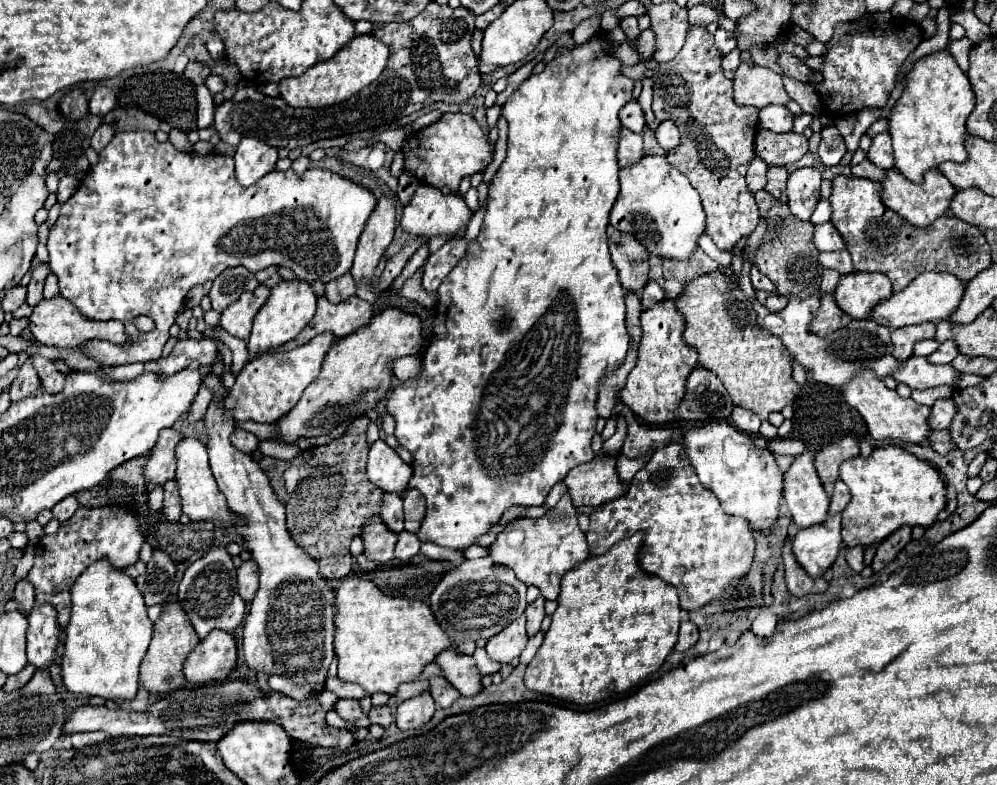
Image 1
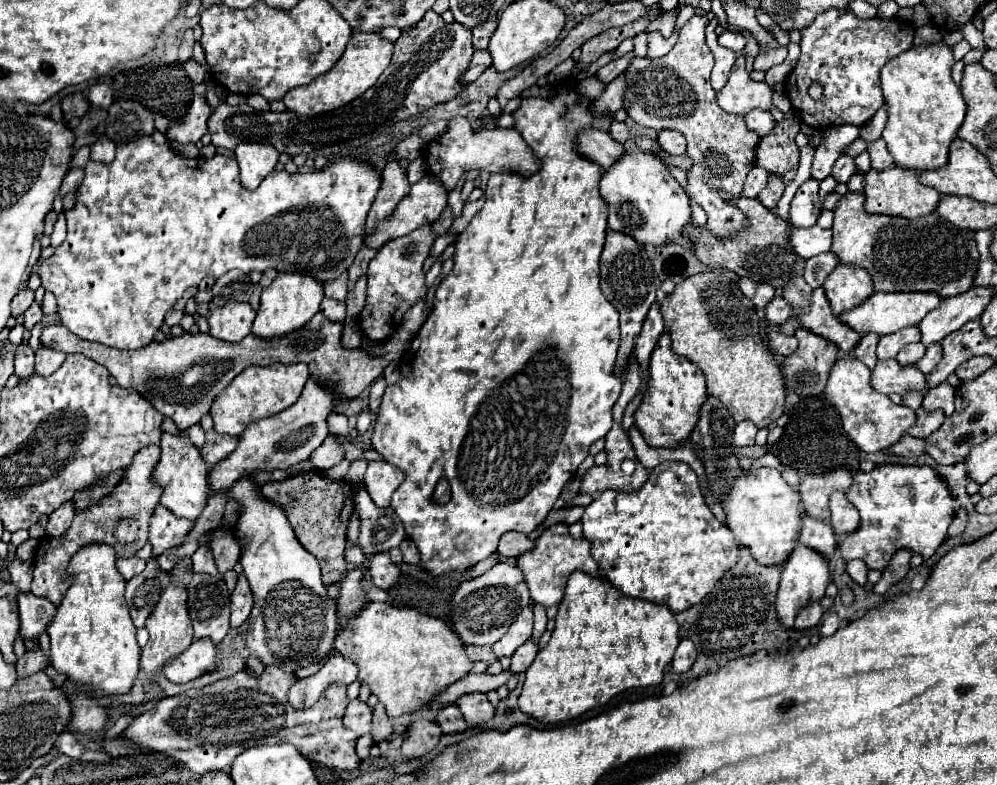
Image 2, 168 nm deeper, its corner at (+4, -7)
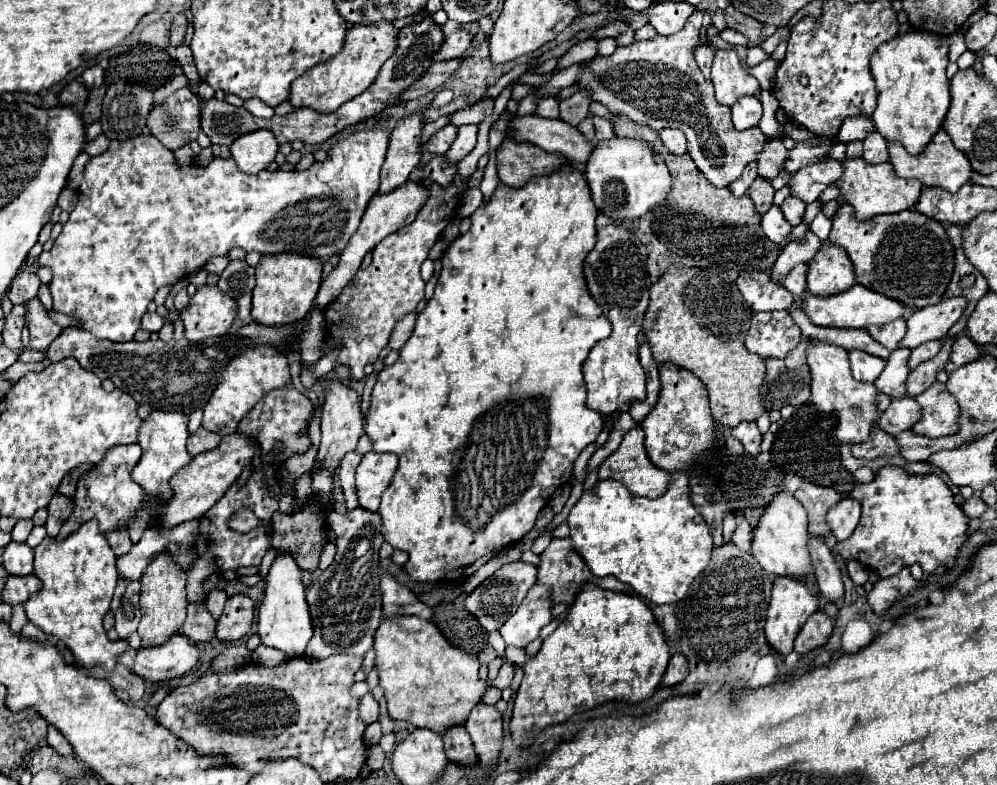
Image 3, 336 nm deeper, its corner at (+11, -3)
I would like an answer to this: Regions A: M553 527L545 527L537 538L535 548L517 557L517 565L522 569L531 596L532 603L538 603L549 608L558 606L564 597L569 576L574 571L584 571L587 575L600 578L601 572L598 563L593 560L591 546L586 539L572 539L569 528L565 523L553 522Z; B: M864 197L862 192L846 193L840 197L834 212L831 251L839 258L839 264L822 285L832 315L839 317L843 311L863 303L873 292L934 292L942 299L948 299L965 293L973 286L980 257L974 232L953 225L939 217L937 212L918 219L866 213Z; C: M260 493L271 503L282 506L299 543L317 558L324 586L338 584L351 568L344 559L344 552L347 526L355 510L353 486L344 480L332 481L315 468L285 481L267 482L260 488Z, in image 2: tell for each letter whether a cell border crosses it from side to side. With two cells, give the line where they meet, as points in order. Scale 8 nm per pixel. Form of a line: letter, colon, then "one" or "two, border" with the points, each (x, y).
A: one
B: two, border (839, 262), (861, 267), (872, 280), (874, 291)
C: one

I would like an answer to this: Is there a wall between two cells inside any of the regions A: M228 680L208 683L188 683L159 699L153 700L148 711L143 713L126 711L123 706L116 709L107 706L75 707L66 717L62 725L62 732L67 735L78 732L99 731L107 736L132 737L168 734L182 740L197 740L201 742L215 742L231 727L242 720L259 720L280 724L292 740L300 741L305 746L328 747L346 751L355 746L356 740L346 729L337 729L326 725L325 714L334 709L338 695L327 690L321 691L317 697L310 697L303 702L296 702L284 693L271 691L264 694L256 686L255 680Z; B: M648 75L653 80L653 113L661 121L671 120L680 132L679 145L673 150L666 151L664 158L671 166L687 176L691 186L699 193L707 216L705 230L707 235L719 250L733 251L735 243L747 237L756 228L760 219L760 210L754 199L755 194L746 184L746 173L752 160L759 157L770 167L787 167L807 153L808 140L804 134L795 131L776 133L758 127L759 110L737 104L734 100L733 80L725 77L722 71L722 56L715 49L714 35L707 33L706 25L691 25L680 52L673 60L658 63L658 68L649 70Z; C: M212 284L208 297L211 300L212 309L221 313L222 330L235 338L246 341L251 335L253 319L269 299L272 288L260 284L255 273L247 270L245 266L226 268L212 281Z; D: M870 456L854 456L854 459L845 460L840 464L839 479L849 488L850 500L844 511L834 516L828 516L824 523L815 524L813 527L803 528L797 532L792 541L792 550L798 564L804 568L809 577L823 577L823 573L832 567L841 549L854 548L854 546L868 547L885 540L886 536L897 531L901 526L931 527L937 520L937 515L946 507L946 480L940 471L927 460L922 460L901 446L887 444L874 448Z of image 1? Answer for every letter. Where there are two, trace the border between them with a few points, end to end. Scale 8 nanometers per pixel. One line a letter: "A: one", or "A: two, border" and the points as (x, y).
A: one
B: two, border (758, 127), (753, 137), (753, 151), (756, 156)
C: two, border (259, 285), (245, 291), (221, 313)
D: two, border (840, 512), (840, 534), (843, 546)

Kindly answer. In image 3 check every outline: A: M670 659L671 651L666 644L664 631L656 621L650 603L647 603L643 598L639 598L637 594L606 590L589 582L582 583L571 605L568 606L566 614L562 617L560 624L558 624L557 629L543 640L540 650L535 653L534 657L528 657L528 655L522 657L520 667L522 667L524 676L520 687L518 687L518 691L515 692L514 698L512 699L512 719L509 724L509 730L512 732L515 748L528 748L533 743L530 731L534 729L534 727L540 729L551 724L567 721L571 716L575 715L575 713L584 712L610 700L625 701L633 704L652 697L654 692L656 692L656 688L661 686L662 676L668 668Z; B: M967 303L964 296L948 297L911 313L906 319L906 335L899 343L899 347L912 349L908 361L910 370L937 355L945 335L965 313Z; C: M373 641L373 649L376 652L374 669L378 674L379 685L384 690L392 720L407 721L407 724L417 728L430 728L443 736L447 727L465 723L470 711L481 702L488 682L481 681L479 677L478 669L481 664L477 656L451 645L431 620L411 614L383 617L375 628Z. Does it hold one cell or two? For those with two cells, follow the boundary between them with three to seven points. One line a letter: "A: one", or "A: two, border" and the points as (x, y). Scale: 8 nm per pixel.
A: one
B: two, border (942, 340), (928, 340), (912, 349)
C: one

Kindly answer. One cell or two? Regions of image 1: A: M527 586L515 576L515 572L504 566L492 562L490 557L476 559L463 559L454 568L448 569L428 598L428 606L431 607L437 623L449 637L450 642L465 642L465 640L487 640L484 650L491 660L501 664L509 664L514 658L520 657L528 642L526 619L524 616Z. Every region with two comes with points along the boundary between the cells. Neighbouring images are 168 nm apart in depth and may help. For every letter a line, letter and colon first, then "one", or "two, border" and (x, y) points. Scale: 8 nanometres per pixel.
A: two, border (523, 615), (519, 615), (495, 635), (491, 635), (486, 639)

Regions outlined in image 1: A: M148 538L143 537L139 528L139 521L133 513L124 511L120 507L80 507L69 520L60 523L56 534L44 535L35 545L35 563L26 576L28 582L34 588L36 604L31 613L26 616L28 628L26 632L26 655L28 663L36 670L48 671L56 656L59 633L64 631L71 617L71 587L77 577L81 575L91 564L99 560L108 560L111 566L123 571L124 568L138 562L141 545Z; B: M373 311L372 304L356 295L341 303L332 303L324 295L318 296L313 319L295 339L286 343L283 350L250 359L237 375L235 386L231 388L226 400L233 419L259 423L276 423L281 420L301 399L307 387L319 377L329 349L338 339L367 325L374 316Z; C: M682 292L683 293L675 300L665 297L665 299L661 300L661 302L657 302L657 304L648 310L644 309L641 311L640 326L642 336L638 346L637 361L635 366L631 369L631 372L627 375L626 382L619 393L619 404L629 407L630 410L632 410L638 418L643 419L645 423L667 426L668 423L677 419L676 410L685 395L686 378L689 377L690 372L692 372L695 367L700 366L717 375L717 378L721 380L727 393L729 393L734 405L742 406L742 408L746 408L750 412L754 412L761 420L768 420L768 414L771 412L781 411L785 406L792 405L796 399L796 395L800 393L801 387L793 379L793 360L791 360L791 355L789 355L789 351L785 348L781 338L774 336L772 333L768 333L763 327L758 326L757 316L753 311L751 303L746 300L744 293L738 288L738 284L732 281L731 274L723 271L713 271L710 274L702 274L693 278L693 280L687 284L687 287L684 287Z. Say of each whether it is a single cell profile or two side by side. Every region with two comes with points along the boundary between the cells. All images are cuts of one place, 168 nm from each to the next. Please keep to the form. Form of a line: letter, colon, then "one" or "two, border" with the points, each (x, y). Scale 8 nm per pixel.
A: two, border (36, 604), (47, 602), (56, 612), (57, 623), (62, 630)
B: two, border (337, 339), (330, 331), (322, 331), (297, 347), (283, 350)
C: two, border (675, 300), (677, 310), (684, 317), (682, 337), (696, 351), (699, 365)

